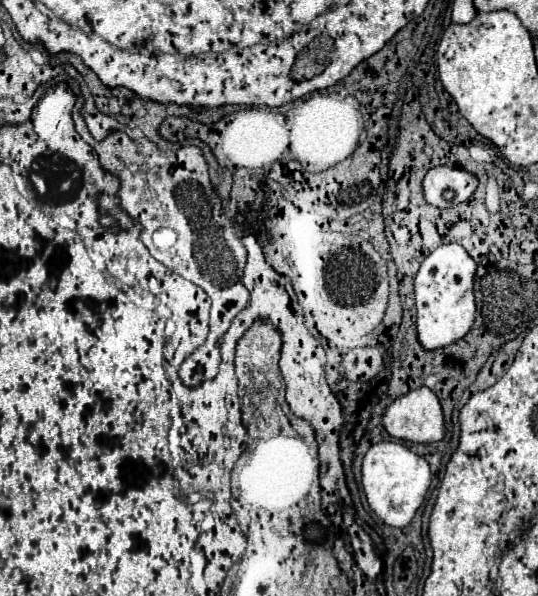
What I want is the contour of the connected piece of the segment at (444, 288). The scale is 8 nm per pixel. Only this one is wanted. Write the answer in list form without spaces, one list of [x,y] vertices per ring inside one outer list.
[[[442,244],[422,262],[414,280],[414,292],[416,292],[418,340],[426,350],[438,350],[460,340],[474,324],[476,268],[478,262],[460,244]]]

